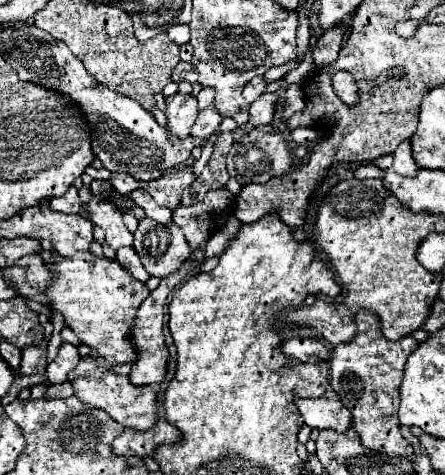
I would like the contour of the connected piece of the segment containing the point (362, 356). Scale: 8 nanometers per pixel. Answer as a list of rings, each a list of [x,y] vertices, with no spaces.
[[[361,309],[355,315],[357,335],[349,343],[333,347],[329,359],[331,387],[341,397],[341,403],[351,411],[351,427],[361,437],[361,445],[383,455],[413,455],[413,447],[401,437],[397,409],[399,409],[399,385],[403,379],[403,365],[413,349],[419,345],[411,335],[399,341],[387,341],[381,333],[377,315],[369,309]]]

